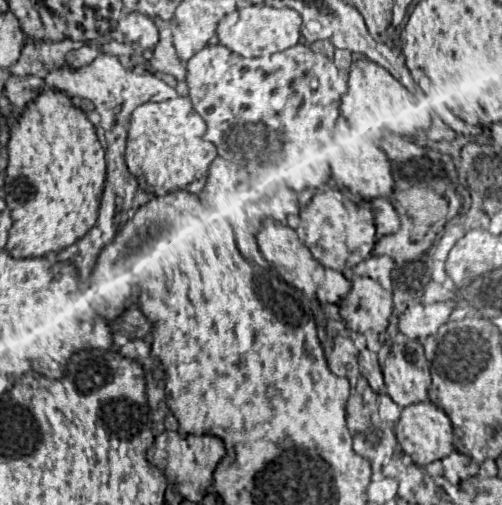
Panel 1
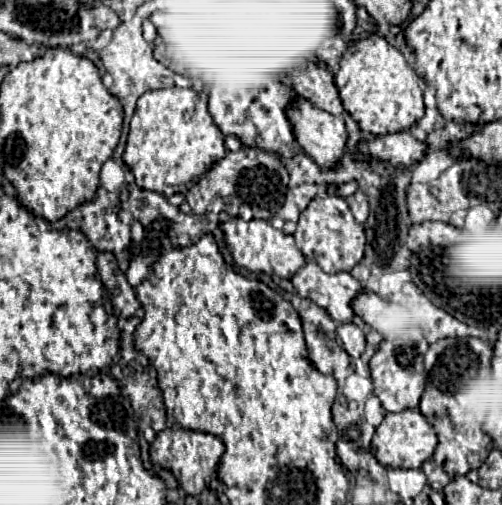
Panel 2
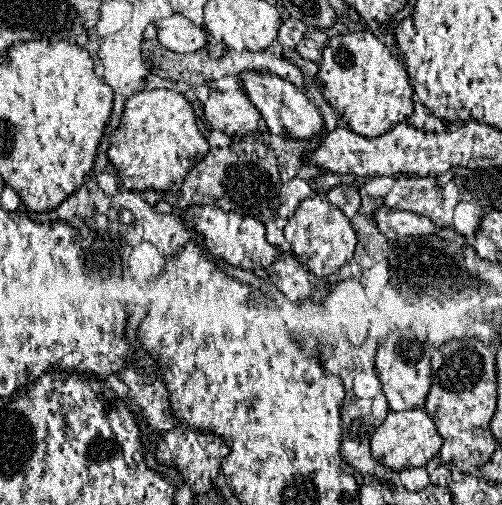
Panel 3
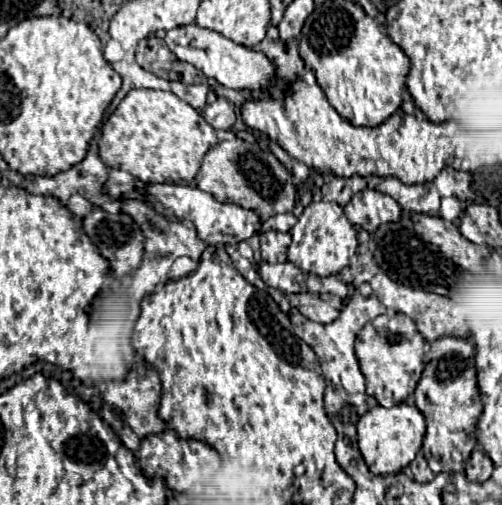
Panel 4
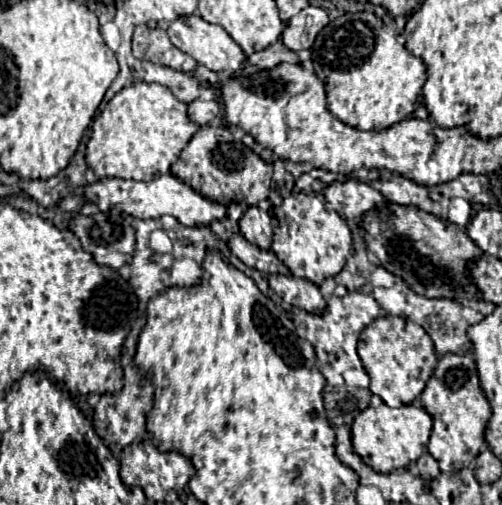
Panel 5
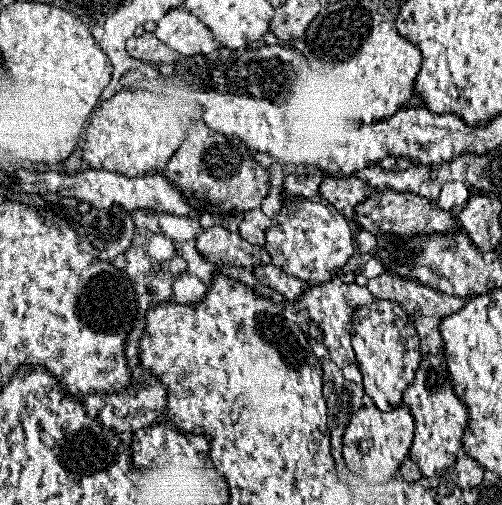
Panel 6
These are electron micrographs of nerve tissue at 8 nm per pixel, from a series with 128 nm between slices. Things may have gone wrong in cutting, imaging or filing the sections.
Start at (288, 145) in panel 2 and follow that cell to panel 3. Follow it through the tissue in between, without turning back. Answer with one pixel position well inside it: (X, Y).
(229, 111)

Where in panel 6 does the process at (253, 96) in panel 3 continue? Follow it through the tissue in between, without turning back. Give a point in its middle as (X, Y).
(179, 29)

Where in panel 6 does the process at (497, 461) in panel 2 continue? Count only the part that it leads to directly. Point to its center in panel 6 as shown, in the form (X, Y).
(468, 473)

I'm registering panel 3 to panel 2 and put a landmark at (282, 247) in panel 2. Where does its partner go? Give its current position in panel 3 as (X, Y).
(274, 248)

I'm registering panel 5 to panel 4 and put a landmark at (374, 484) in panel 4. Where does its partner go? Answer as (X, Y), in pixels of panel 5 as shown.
(380, 479)

